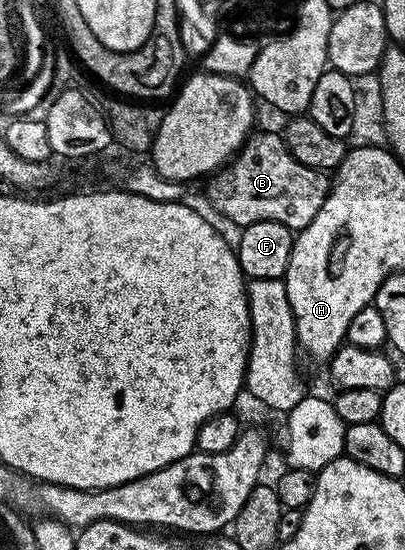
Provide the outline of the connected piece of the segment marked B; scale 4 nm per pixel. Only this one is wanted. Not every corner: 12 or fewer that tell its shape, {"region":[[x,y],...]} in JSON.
{"region":[[254,133],[208,179],[237,228],[307,228],[328,173],[299,164],[280,134]]}

